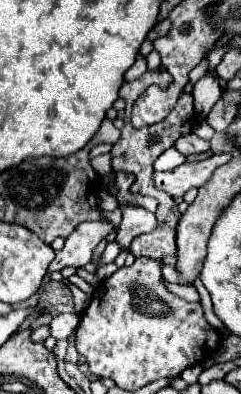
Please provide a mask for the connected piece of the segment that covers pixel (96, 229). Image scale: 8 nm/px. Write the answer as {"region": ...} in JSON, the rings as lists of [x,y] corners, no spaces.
{"region":[[[85,221],[75,227],[75,231],[65,239],[65,247],[57,251],[55,259],[49,265],[47,275],[61,271],[63,267],[83,267],[91,261],[93,249],[97,243],[111,233],[113,225],[109,221]]]}

